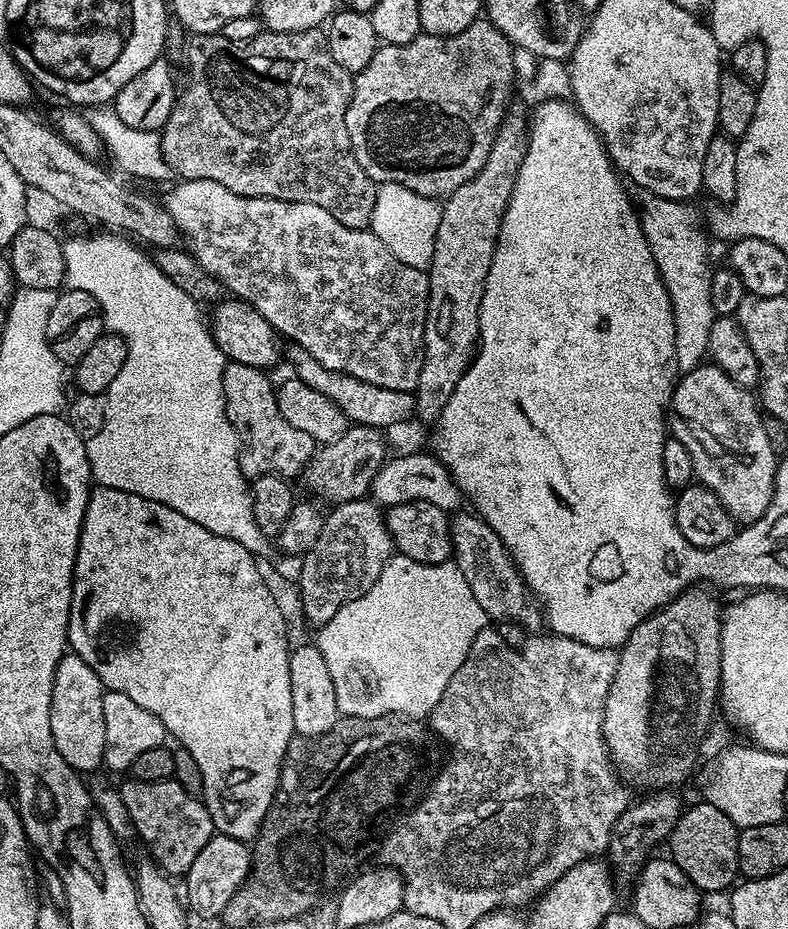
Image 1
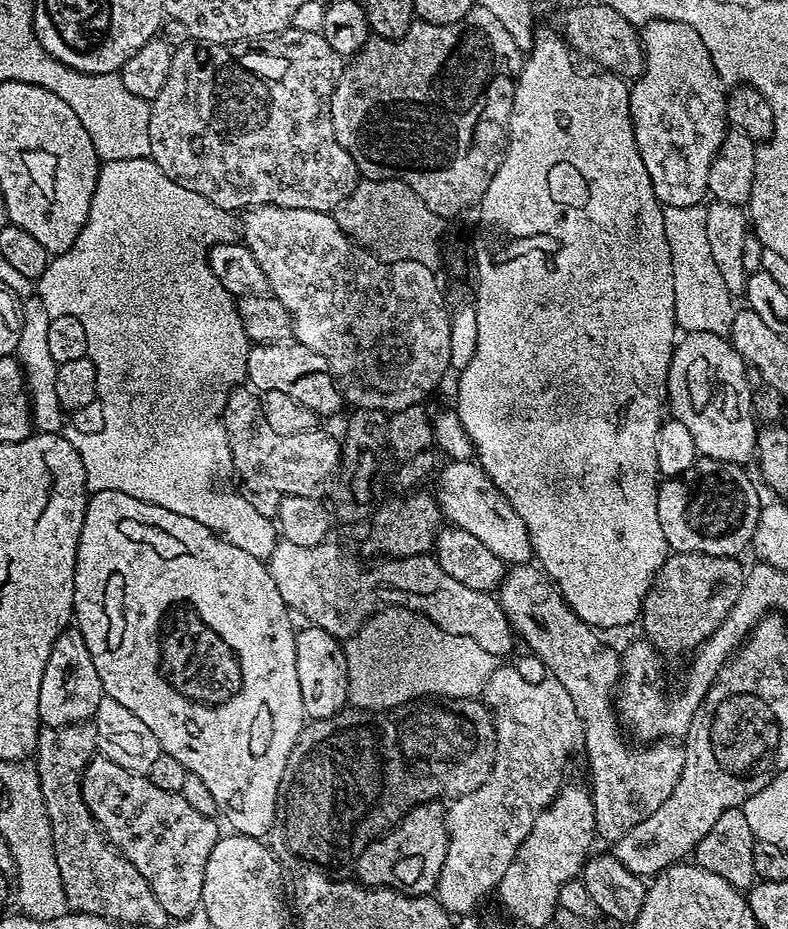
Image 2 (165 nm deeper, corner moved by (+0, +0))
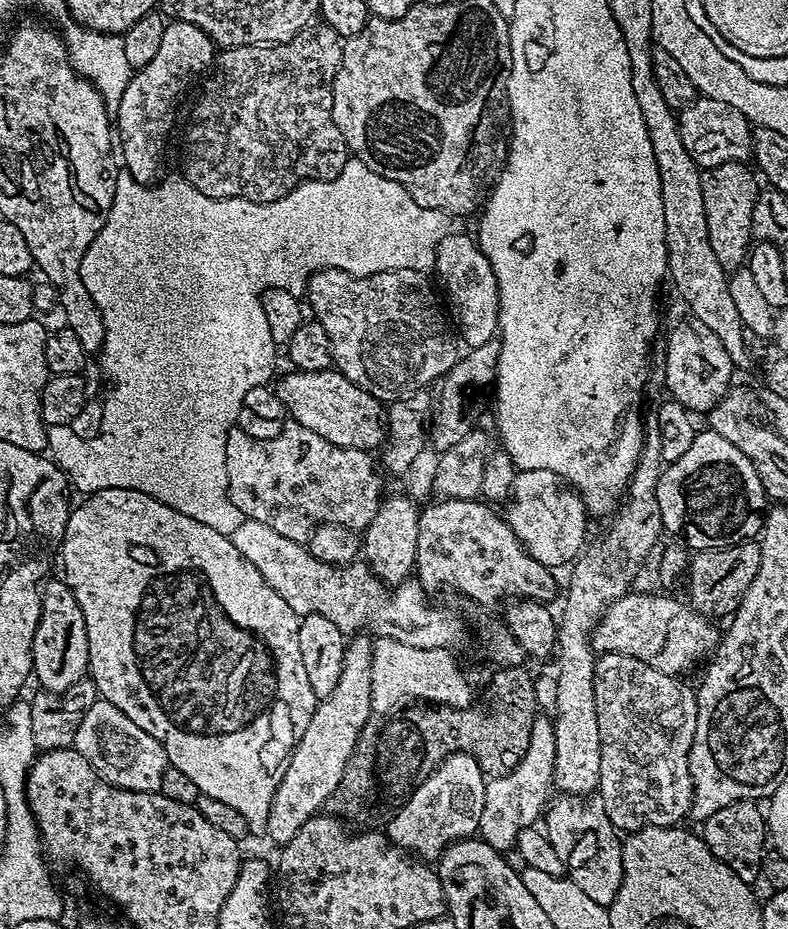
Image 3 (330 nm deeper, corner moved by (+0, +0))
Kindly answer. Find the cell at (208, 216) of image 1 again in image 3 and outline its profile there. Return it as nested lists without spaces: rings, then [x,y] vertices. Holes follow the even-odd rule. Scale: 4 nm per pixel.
[[[415,267],[395,268],[373,276],[351,276],[337,268],[325,268],[323,272],[314,272],[306,285],[307,307],[310,312],[312,307],[311,315],[320,323],[322,330],[326,330],[335,371],[350,378],[354,386],[366,390],[375,400],[391,402],[420,388],[435,385],[456,365],[457,337],[441,305],[440,308],[436,305],[437,293],[434,288],[432,293],[424,276],[427,275]]]

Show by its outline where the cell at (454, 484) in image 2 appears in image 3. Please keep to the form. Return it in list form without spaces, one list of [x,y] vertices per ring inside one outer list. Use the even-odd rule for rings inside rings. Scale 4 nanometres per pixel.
[[[526,468],[517,475],[515,487],[511,492],[511,497],[507,501],[506,519],[508,525],[514,530],[514,534],[522,542],[522,546],[534,558],[534,562],[542,562],[542,566],[553,570],[571,565],[576,557],[580,555],[585,547],[586,539],[584,535],[588,532],[588,520],[590,513],[584,506],[584,500],[580,493],[565,484],[560,477],[545,468]]]

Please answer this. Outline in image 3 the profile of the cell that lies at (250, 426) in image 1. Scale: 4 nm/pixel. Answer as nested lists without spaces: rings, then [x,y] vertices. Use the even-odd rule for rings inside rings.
[[[295,422],[289,423],[272,440],[255,440],[240,428],[232,428],[226,438],[225,466],[230,502],[249,520],[263,522],[270,530],[278,530],[282,538],[307,541],[319,524],[341,524],[363,530],[378,514],[378,506],[386,489],[380,485],[376,464],[362,448],[343,448],[326,442],[314,430]]]

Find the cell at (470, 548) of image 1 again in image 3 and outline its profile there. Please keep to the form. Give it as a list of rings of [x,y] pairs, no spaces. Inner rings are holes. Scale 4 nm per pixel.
[[[605,652],[596,661],[594,670],[594,702],[598,714],[598,734],[600,735],[600,783],[598,800],[604,805],[604,812],[612,825],[621,833],[631,834],[639,828],[670,828],[681,823],[680,820],[680,776],[682,780],[682,757],[690,754],[690,746],[694,742],[694,730],[698,722],[698,706],[693,685],[683,684],[683,679],[662,674],[662,670],[654,670],[654,666],[646,666],[646,662],[638,662],[638,658],[630,658],[626,654]]]

